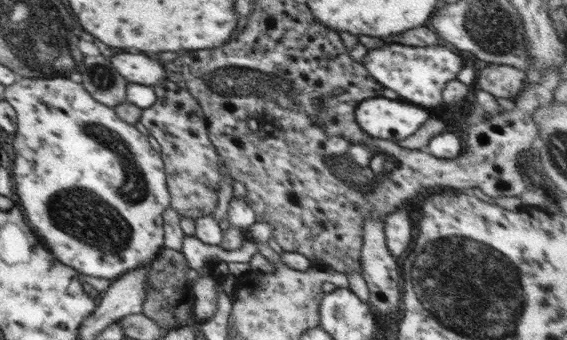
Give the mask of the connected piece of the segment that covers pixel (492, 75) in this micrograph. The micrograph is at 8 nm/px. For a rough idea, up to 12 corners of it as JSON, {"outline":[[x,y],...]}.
{"outline":[[510,65],[479,67],[479,89],[515,99],[526,73]]}

